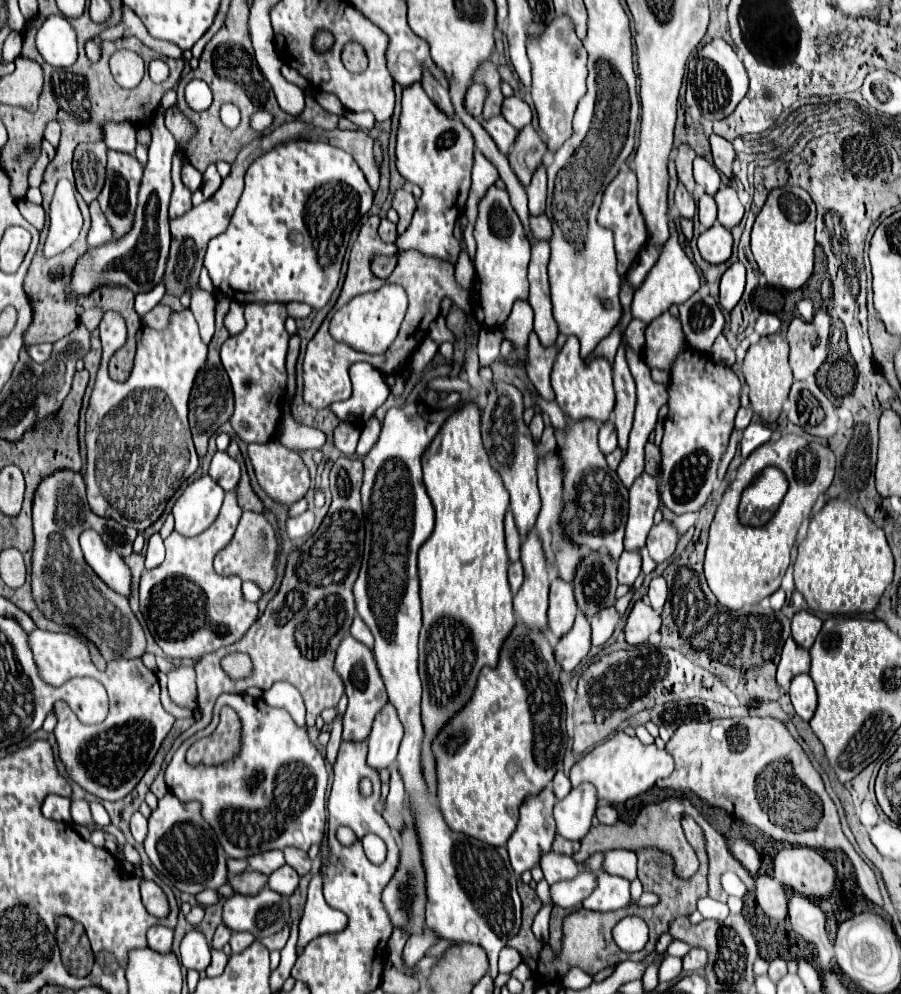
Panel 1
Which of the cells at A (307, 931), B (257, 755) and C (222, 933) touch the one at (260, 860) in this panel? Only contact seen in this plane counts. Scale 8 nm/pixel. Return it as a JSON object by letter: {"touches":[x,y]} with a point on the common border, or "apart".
{"A":"apart","B":{"touches":[264,851]},"C":"apart"}

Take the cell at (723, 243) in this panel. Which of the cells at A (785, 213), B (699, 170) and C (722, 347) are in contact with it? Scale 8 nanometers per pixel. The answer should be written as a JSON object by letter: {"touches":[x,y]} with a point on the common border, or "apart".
{"A":"apart","B":"apart","C":"apart"}

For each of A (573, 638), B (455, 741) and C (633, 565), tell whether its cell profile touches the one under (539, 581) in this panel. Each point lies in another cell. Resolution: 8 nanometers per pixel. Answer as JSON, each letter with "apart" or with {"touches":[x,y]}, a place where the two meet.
{"A":"apart","B":{"touches":[527,626]},"C":"apart"}

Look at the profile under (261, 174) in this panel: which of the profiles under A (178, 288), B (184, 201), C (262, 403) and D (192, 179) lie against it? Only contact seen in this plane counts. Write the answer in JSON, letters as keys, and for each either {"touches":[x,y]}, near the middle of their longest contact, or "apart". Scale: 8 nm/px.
{"A":{"touches":[233,211]},"B":"apart","C":{"touches":[266,302]},"D":"apart"}

